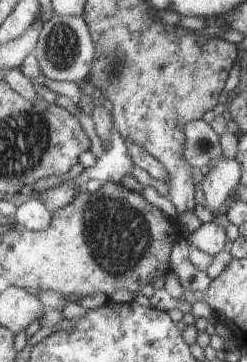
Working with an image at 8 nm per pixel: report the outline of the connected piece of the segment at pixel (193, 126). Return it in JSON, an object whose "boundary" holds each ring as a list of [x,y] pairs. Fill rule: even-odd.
{"boundary":[[[197,119],[185,123],[185,149],[183,157],[191,167],[205,167],[211,159],[222,155],[220,135],[213,131],[210,123],[204,119]]]}

